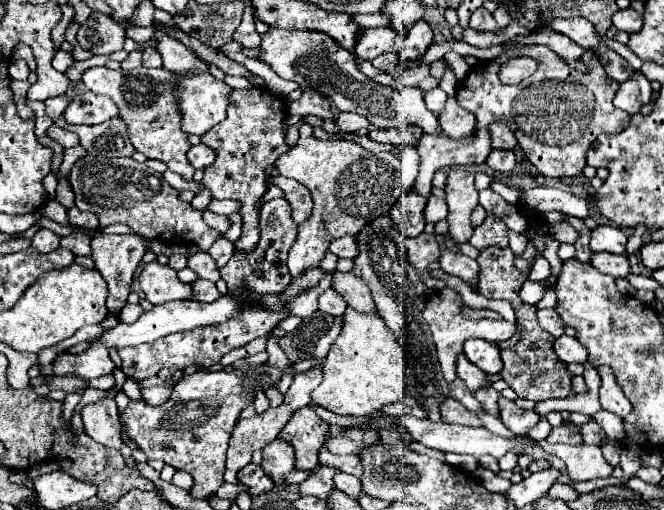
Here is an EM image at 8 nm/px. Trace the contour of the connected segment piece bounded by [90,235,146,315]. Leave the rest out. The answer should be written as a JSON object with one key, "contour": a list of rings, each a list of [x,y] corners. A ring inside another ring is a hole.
{"contour":[[[98,235],[92,239],[92,259],[94,259],[94,265],[96,269],[102,273],[102,277],[106,279],[108,283],[108,311],[112,315],[120,315],[122,307],[126,305],[128,301],[128,293],[130,293],[130,283],[132,283],[132,275],[138,267],[138,263],[142,261],[142,255],[144,255],[144,243],[142,243],[142,237],[138,235]]]}

